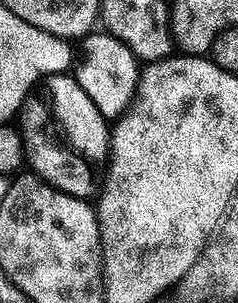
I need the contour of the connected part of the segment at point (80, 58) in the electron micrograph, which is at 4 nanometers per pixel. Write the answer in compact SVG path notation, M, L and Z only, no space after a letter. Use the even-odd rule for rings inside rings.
M91 33L81 40L80 46L77 48L76 58L72 63L72 82L74 86L81 92L84 98L91 102L91 105L102 114L103 120L113 121L130 106L133 98L135 86L140 74L140 67L137 62L122 48L109 34Z

